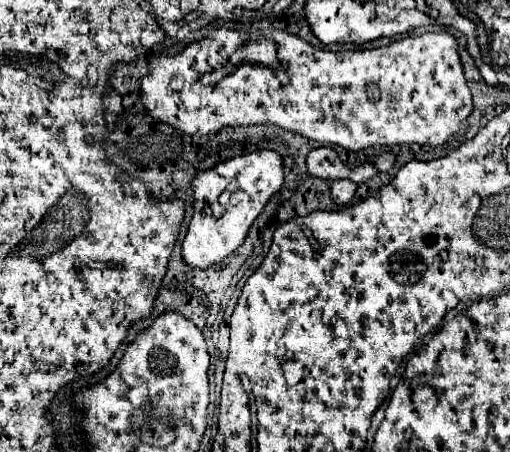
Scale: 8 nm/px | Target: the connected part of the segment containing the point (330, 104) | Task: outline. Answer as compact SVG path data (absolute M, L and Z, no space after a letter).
M217 29L213 37L191 43L183 53L175 57L159 55L149 63L149 75L141 85L141 101L149 115L173 125L187 135L209 135L221 131L225 125L257 125L275 123L283 129L295 131L307 139L323 145L339 145L347 151L361 151L373 145L443 145L453 133L459 131L469 117L473 103L471 91L463 77L463 65L457 53L457 39L449 33L423 33L419 37L405 37L387 47L365 51L323 51L287 31L275 31L275 37L265 33L277 45L277 61L287 71L289 83L282 85L277 75L263 65L243 63L235 71L223 77L217 85L205 85L201 79L205 73L221 69L233 51L245 47L251 37L239 31Z

